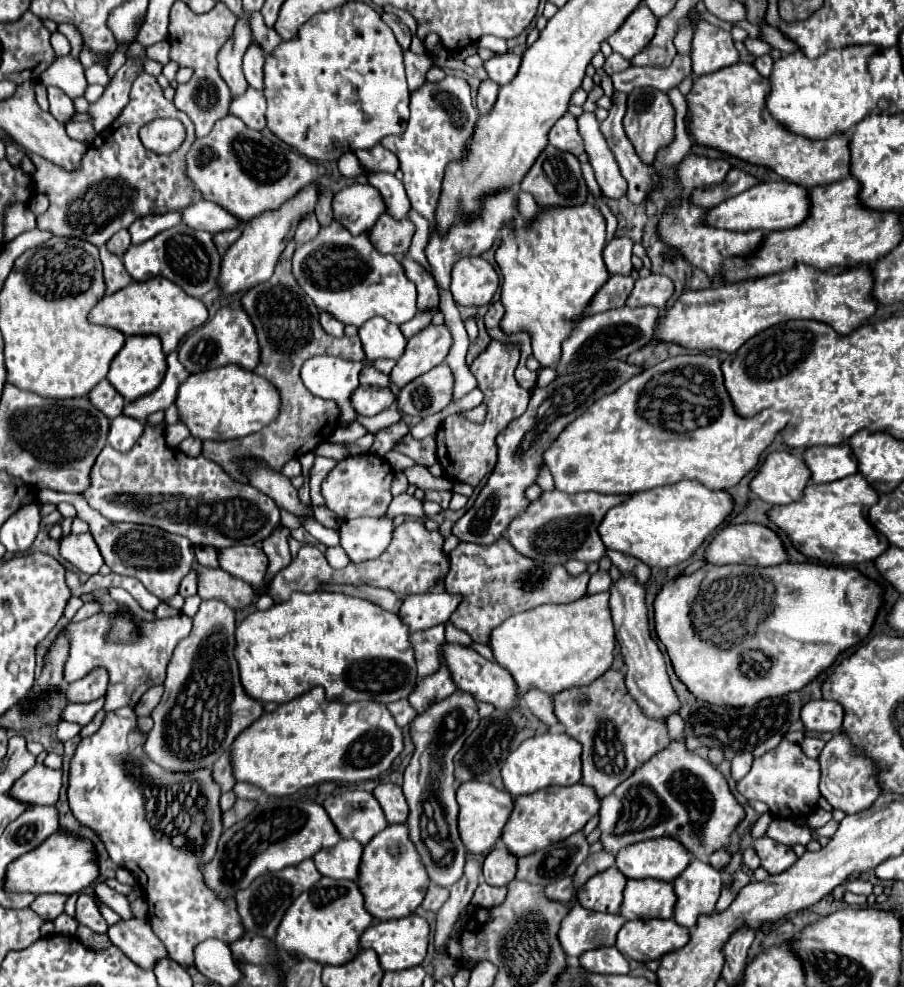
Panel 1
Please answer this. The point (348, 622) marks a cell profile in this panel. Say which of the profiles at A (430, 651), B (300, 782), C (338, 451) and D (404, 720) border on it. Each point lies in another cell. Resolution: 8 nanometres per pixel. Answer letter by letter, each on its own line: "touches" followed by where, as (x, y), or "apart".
A: touches (414, 657)
B: touches (333, 700)
C: apart
D: touches (396, 700)

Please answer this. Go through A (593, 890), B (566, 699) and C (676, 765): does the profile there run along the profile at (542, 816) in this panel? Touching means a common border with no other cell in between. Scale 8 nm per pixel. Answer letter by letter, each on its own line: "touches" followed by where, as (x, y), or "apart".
A: apart
B: touches (591, 788)
C: touches (600, 806)

